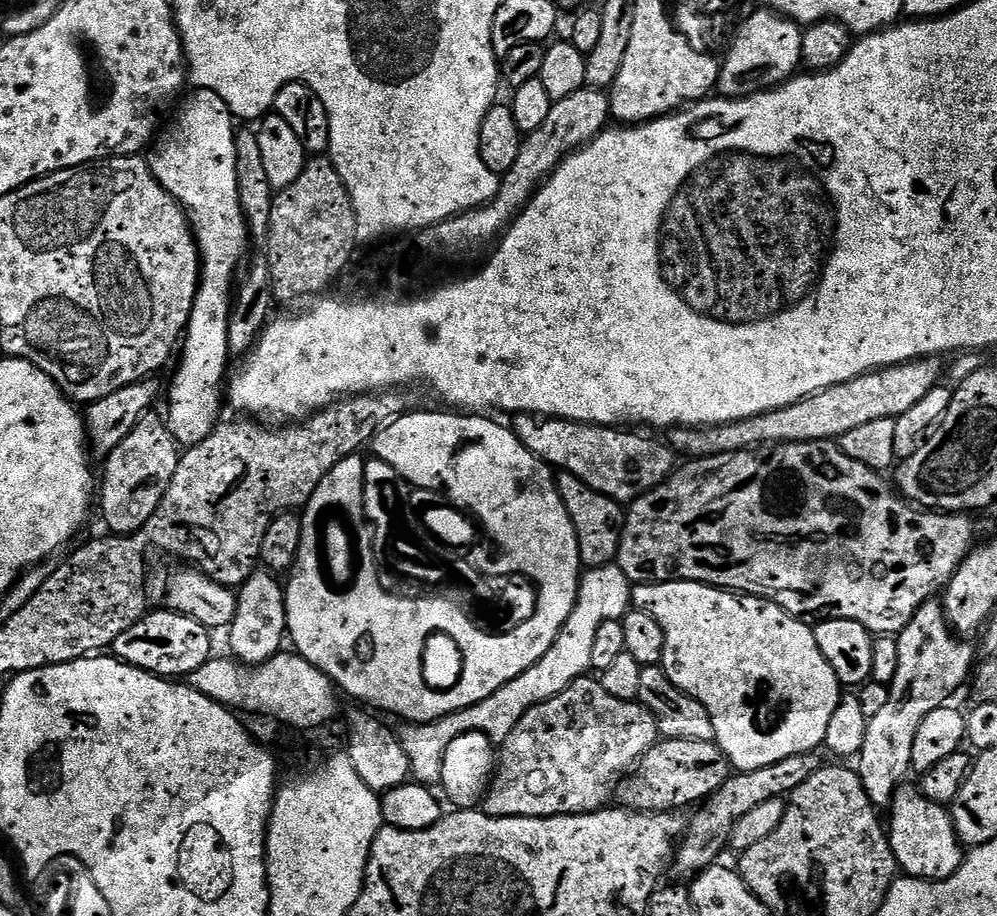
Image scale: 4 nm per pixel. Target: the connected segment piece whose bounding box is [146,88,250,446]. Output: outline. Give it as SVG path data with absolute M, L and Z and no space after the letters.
M196 88L190 92L163 125L146 156L148 168L156 181L184 208L196 238L196 249L200 252L200 289L196 292L182 337L184 357L176 368L172 389L166 392L166 423L172 437L181 446L202 442L221 419L220 400L222 404L222 393L226 388L224 371L230 361L228 323L234 303L232 295L237 283L236 271L248 256L250 241L248 219L244 216L238 194L237 129L232 128L232 111L218 94L214 94L214 90Z

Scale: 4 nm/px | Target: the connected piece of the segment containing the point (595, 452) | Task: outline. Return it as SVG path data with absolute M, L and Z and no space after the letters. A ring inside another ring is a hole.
M521 412L511 417L510 427L516 436L538 459L560 472L582 478L586 486L614 498L622 506L631 505L639 496L645 496L668 481L678 467L677 453L663 439L651 440L639 436L636 430L621 430L616 426L583 424L573 420L554 420L550 416L533 416Z

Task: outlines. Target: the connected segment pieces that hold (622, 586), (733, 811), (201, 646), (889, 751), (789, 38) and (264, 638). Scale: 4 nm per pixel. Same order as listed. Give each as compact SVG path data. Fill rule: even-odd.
M613 562L606 566L587 569L581 575L578 598L574 602L574 610L570 610L570 618L566 618L566 626L562 626L558 638L554 638L554 646L550 646L550 650L546 650L546 654L542 658L538 658L538 662L534 662L534 666L530 666L530 670L526 670L522 674L518 674L518 678L506 682L506 686L502 686L497 692L490 694L490 698L486 698L469 708L463 708L461 712L451 712L440 720L434 720L423 725L423 728L421 725L412 722L404 726L404 729L399 729L400 744L404 747L409 769L414 770L415 775L417 772L420 776L428 776L431 772L432 775L439 773L441 761L444 759L444 748L450 746L450 742L454 742L454 738L458 738L467 732L481 732L489 736L494 742L503 742L510 734L510 730L514 730L514 726L518 726L518 722L522 718L522 714L526 714L526 710L562 694L562 690L566 690L566 686L570 686L582 676L589 675L592 672L590 657L594 637L597 631L601 629L602 622L624 619L625 614L632 608L633 587L632 581L626 578L626 574L621 570L619 563ZM420 732L424 732L424 756L428 760L420 760Z
M803 752L794 754L782 762L774 762L774 766L766 766L762 770L753 772L741 772L733 774L729 780L722 785L715 794L708 797L695 809L696 812L687 821L684 835L679 841L678 847L674 853L674 868L680 872L692 872L699 874L705 868L713 867L720 856L723 848L729 847L732 831L742 818L742 814L747 814L754 810L761 802L770 802L770 798L788 798L810 774L814 774L822 766L822 760L819 760L816 752Z
M149 611L137 624L130 626L130 630L118 634L110 649L111 655L123 663L151 672L154 676L186 678L212 659L209 628L180 612L163 611Z
M935 599L927 600L914 614L914 618L910 618L907 626L898 633L898 674L894 674L894 682L889 687L886 706L868 721L866 742L862 744L858 757L862 786L866 786L866 794L877 810L887 809L891 805L893 794L909 779L908 772L913 771L914 737L918 735L918 726L922 726L926 714L930 714L930 710L945 707L951 701L948 699L967 680L969 683L974 672L974 663L972 664L972 648L968 643L967 639L959 638L952 631L952 625L944 616L943 607Z
M757 8L757 12L752 12L749 16L747 13L741 19L736 29L736 37L723 53L720 77L715 87L721 97L737 100L743 96L752 96L756 92L766 92L792 79L801 67L804 37L801 25L787 20L771 8Z
M257 570L246 578L246 582L240 585L235 593L237 600L237 614L230 627L231 645L233 646L233 657L242 664L249 666L264 664L267 660L274 658L285 647L288 636L288 615L286 614L286 602L284 601L285 585L280 584L275 575L267 570Z

